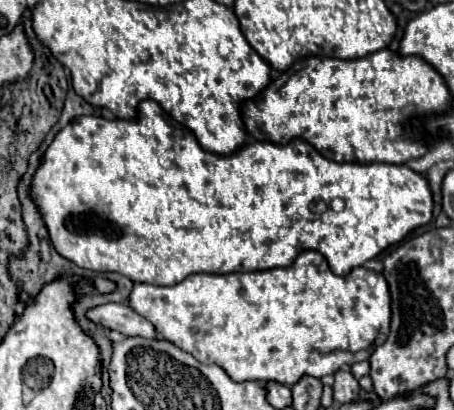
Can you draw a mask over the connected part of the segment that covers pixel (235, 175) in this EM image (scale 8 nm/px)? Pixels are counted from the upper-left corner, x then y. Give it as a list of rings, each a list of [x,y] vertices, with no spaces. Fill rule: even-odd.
[[[141,101],[137,107],[137,117],[133,119],[105,119],[105,117],[75,117],[69,125],[65,125],[51,145],[47,147],[29,187],[29,195],[35,201],[43,223],[49,231],[51,245],[55,251],[73,261],[77,267],[89,269],[89,271],[117,271],[121,275],[127,275],[135,283],[151,283],[151,285],[175,285],[183,281],[187,275],[193,273],[233,273],[233,271],[263,271],[273,267],[289,267],[295,257],[305,249],[315,249],[323,253],[329,267],[337,275],[347,275],[351,269],[361,267],[365,261],[377,257],[387,247],[399,243],[409,231],[415,227],[421,227],[431,221],[433,217],[433,199],[429,191],[429,183],[423,175],[415,173],[407,165],[387,165],[387,163],[335,163],[319,155],[309,143],[305,141],[291,141],[287,145],[277,145],[269,141],[251,141],[245,143],[241,149],[237,149],[231,155],[217,155],[201,149],[197,143],[193,131],[189,131],[185,125],[179,125],[169,117],[155,101]],[[333,199],[343,199],[345,209],[335,213],[331,209]]]

